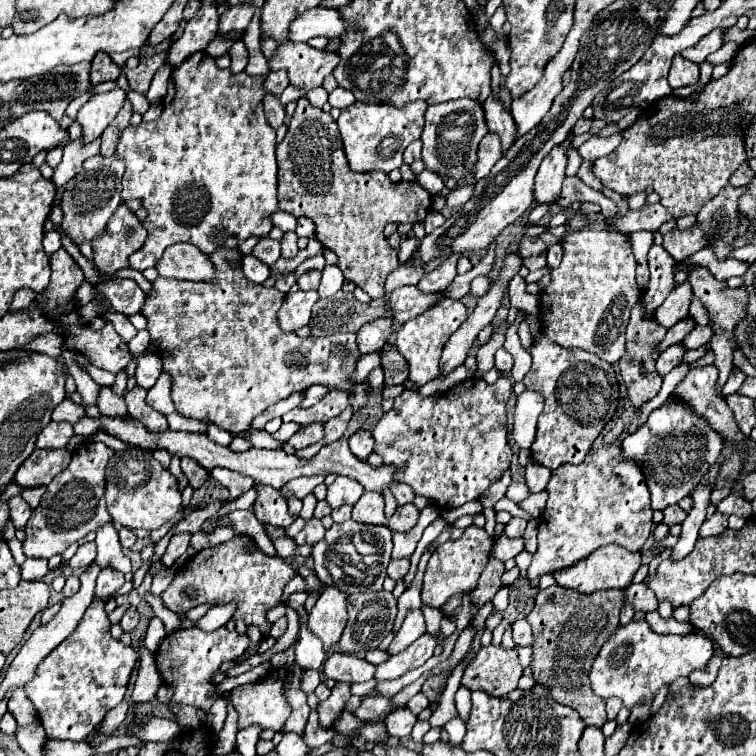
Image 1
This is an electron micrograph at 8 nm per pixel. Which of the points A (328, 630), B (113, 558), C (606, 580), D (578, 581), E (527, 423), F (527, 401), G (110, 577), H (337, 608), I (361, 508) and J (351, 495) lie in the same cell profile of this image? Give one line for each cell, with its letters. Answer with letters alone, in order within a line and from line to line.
A H
B
C D
E F
G
I
J

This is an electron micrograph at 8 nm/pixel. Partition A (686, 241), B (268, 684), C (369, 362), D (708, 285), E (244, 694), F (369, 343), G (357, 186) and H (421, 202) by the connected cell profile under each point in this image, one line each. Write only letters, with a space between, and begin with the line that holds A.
A
B E
C
D
F
G H

